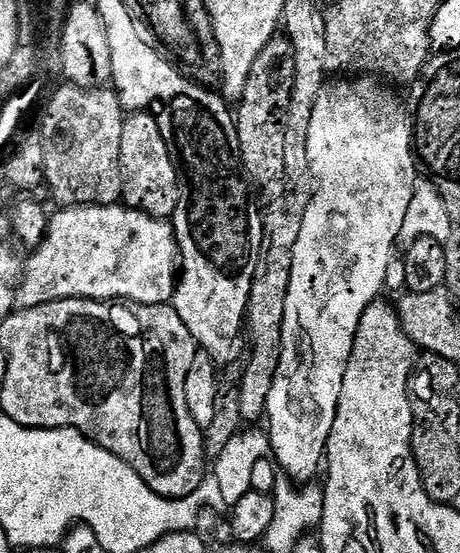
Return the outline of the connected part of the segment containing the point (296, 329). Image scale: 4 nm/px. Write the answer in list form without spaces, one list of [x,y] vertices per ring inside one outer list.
[[[369,74],[347,79],[351,80],[325,84],[311,117],[307,158],[315,181],[313,200],[307,206],[299,240],[295,243],[286,296],[286,310],[292,316],[282,326],[282,354],[266,400],[272,459],[277,459],[281,468],[296,482],[312,481],[317,467],[320,464],[322,467],[326,459],[329,435],[335,426],[343,378],[353,353],[361,315],[374,303],[373,299],[380,294],[389,276],[393,247],[401,240],[403,222],[419,179],[414,117],[405,113],[400,98],[387,85],[380,84],[377,81],[380,79]]]

